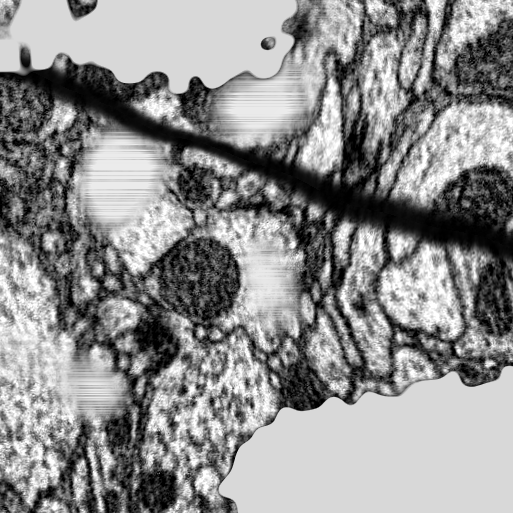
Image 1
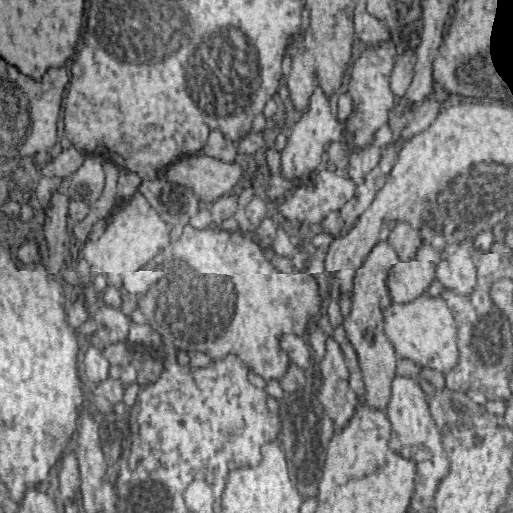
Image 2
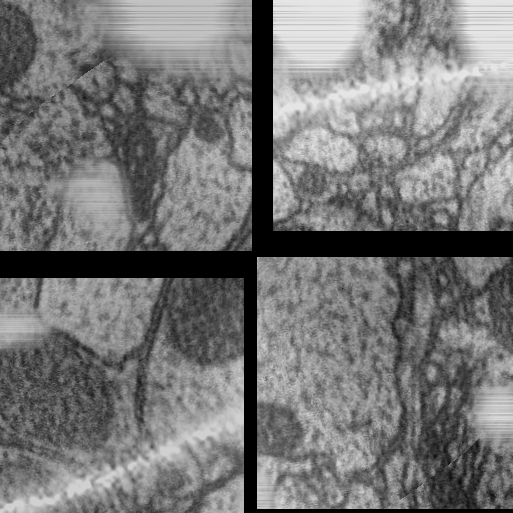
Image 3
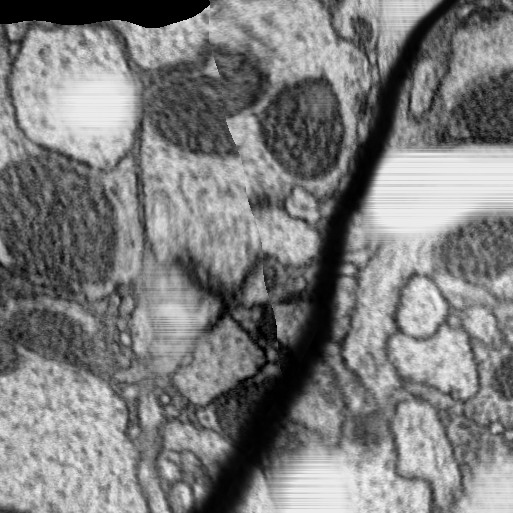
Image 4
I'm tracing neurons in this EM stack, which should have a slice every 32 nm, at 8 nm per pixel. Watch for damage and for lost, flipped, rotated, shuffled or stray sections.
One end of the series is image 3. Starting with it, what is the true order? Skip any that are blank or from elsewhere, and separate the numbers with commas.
3, 4, 1, 2

